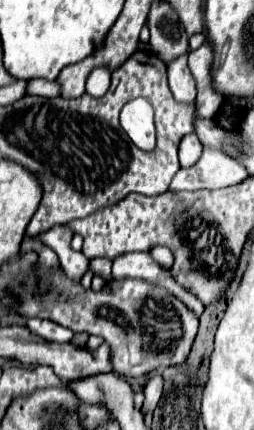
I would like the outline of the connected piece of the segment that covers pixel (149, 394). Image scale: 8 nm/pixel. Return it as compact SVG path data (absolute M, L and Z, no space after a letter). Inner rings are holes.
M154 374L146 388L144 388L144 406L142 406L142 414L146 412L154 412L154 408L158 406L160 402L160 396L162 396L162 376L160 374Z

